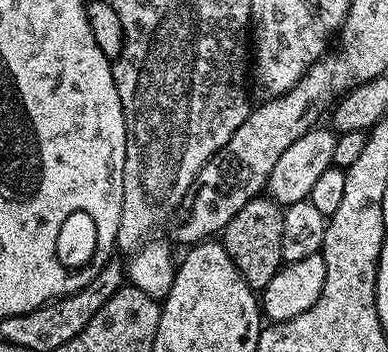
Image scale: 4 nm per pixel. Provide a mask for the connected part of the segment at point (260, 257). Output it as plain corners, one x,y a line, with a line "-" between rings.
259,197
248,201
232,221
228,221
222,230
220,242
222,247
232,257
236,269
240,269
240,277
254,290
261,292
262,288
276,277
276,273
284,266
282,261
282,246
284,245
283,208
269,197

